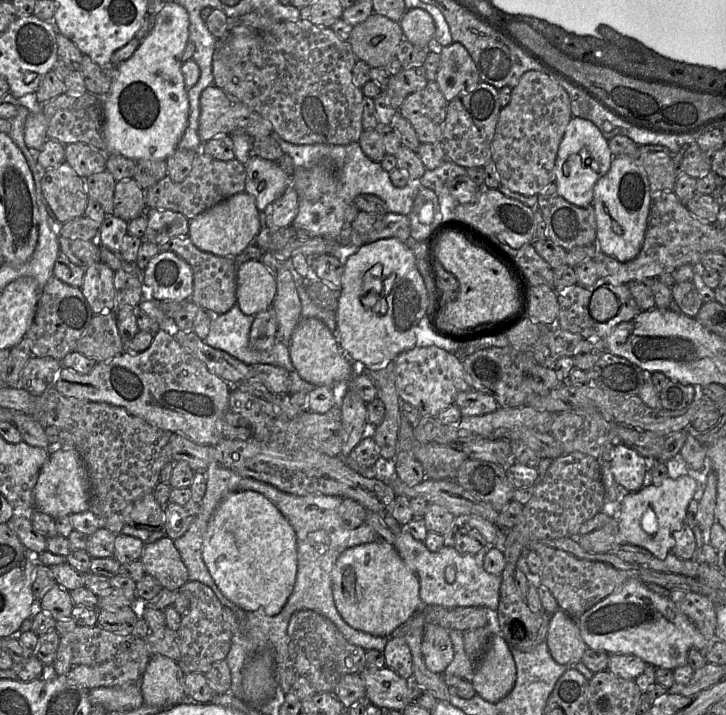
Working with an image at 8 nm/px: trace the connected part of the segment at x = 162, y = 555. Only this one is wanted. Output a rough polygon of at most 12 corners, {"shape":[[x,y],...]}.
{"shape":[[170,537],[144,543],[140,561],[163,588],[189,581]]}

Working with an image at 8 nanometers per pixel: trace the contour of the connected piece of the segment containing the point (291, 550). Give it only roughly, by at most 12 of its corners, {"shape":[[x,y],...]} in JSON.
{"shape":[[259,492],[223,498],[202,556],[221,593],[275,616],[296,533]]}

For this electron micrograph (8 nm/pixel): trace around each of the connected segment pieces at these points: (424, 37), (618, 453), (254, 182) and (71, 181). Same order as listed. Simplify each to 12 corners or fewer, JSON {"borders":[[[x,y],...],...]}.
{"borders":[[[406,10],[399,24],[405,40],[433,48],[435,24],[428,12]],[[614,446],[610,470],[623,492],[643,487],[649,461]],[[252,156],[245,192],[264,212],[291,185],[276,162]],[[66,161],[41,187],[59,224],[84,215],[85,180]]]}

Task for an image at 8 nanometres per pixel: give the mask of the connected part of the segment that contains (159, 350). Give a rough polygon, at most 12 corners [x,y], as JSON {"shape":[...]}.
{"shape":[[164,329],[138,354],[62,367],[65,397],[123,407],[201,445],[231,385]]}

